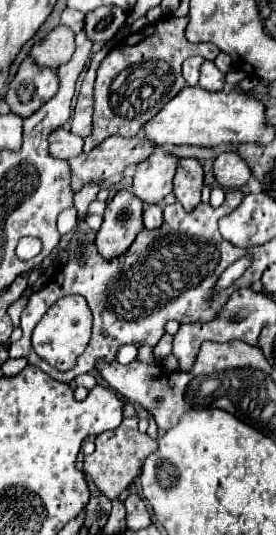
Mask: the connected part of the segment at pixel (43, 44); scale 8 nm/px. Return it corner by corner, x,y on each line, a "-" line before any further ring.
64,24
56,26
46,38
36,42
30,50
30,56
36,60
36,64
48,68
58,68
60,64
68,62
72,54
74,54
74,32

